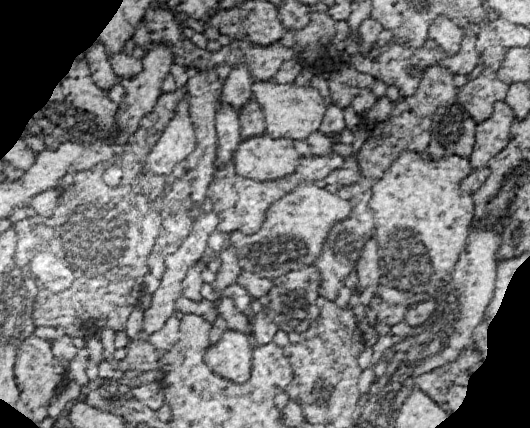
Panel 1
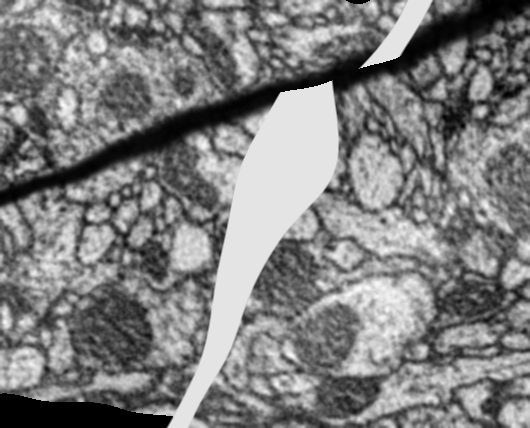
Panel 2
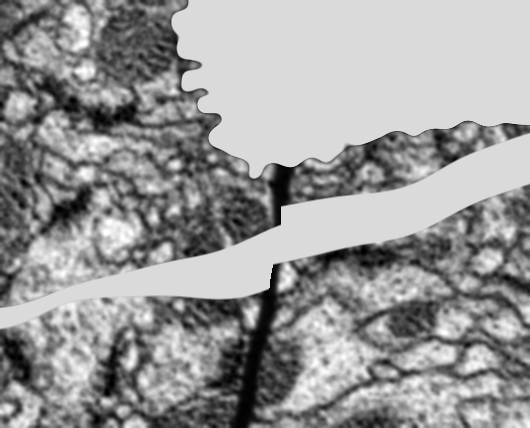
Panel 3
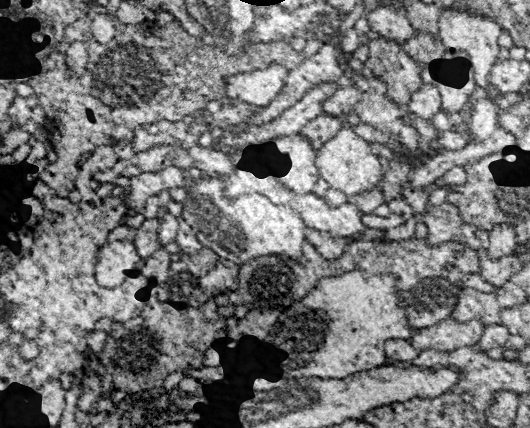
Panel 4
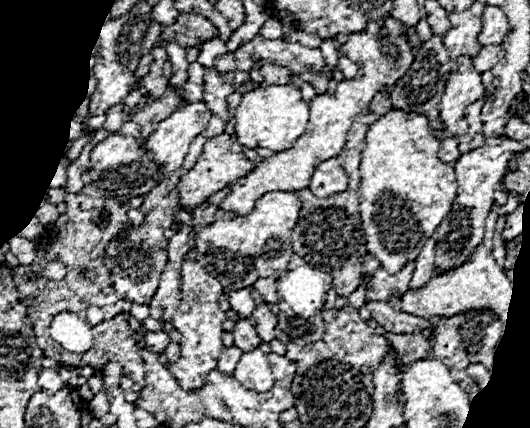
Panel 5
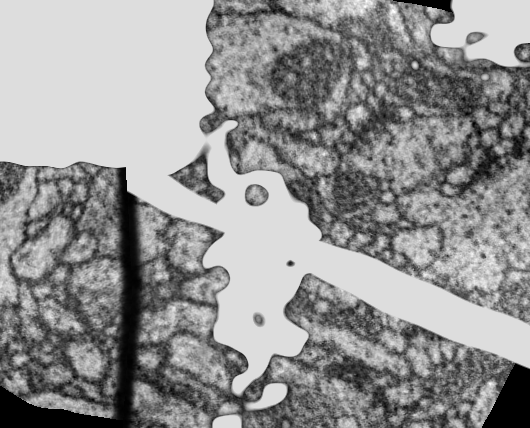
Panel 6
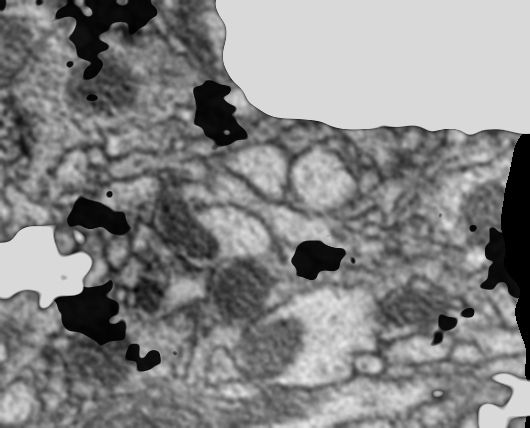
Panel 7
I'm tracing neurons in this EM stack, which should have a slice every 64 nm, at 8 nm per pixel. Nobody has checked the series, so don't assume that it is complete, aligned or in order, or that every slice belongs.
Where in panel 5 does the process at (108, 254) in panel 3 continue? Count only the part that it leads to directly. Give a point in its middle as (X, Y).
(254, 370)

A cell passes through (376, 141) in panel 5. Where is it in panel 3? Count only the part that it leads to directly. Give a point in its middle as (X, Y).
(306, 366)

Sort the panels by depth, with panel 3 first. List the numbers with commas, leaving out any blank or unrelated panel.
3, 6, 1, 4, 7, 2, 5

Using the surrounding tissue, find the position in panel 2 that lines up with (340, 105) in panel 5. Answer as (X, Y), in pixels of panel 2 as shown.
(416, 233)

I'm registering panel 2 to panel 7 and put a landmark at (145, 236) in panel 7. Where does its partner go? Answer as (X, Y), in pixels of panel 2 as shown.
(150, 192)

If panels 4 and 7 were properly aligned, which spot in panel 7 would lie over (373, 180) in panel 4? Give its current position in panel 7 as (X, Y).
(345, 192)

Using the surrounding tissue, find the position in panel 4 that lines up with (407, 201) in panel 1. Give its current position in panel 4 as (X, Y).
(341, 306)

